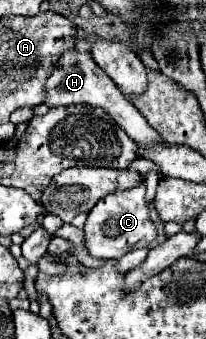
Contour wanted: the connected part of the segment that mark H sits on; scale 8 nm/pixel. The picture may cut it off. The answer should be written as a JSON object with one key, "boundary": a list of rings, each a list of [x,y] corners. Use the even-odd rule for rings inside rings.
{"boundary":[[[71,50],[65,52],[59,62],[55,72],[49,76],[47,80],[47,106],[65,106],[65,104],[91,104],[91,106],[99,106],[103,108],[113,120],[117,120],[117,124],[127,132],[127,136],[131,140],[137,142],[139,148],[147,148],[147,144],[163,144],[163,138],[149,126],[149,122],[143,118],[143,114],[131,104],[131,100],[127,100],[123,96],[123,92],[115,86],[115,82],[93,62],[93,58],[89,54]]]}

